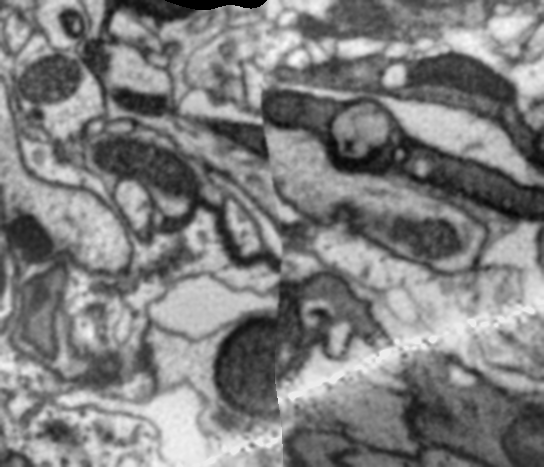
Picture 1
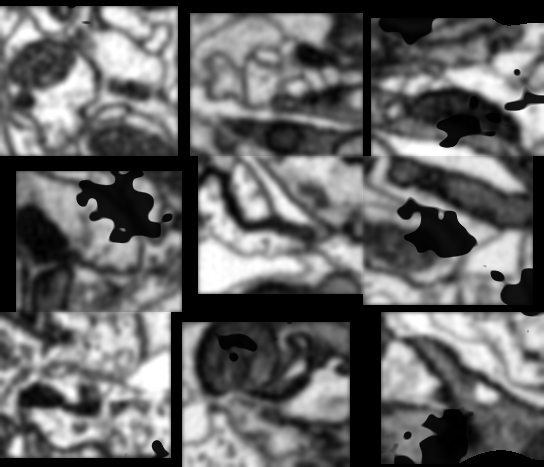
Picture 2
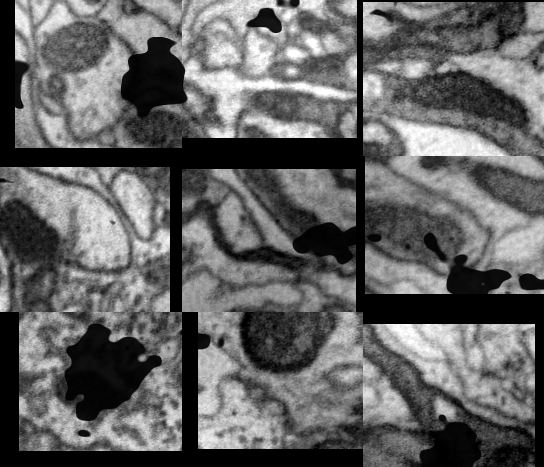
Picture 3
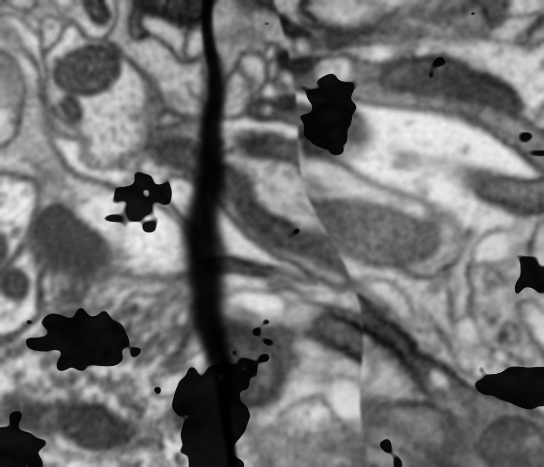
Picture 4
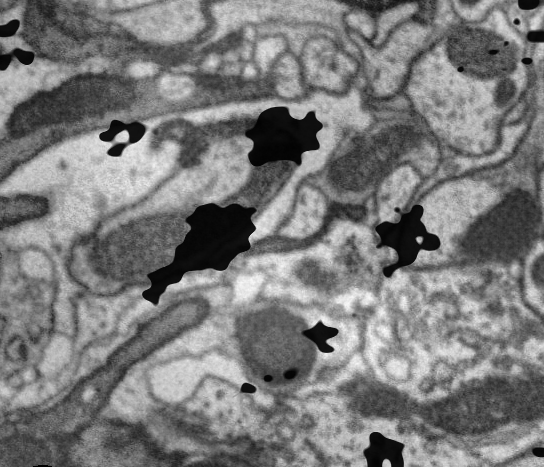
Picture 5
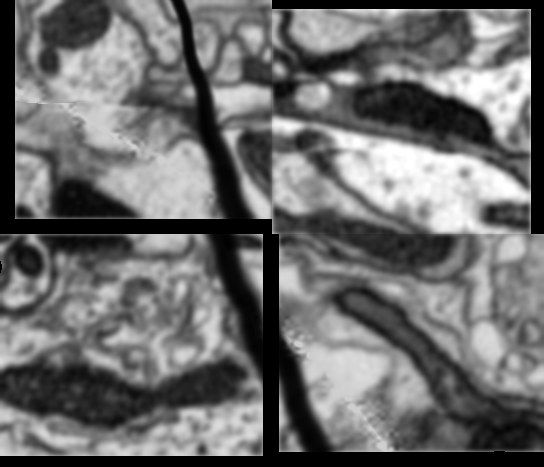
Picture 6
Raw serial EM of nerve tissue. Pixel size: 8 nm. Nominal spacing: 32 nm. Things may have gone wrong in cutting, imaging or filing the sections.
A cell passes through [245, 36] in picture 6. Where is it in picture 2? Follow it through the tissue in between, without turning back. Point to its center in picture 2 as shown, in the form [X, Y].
[267, 58]

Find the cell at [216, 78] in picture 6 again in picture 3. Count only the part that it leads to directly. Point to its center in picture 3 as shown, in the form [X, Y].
[259, 54]

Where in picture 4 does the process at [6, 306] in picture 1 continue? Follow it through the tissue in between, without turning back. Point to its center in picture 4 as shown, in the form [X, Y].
[15, 304]

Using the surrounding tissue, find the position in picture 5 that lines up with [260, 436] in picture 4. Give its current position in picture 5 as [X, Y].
[270, 417]

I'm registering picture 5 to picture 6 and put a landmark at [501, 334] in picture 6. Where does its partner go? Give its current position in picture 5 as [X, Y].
[42, 349]

